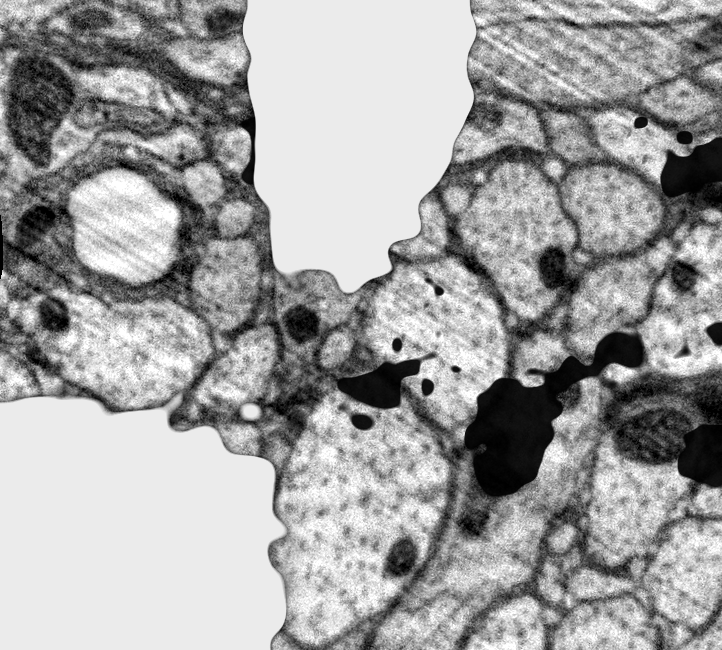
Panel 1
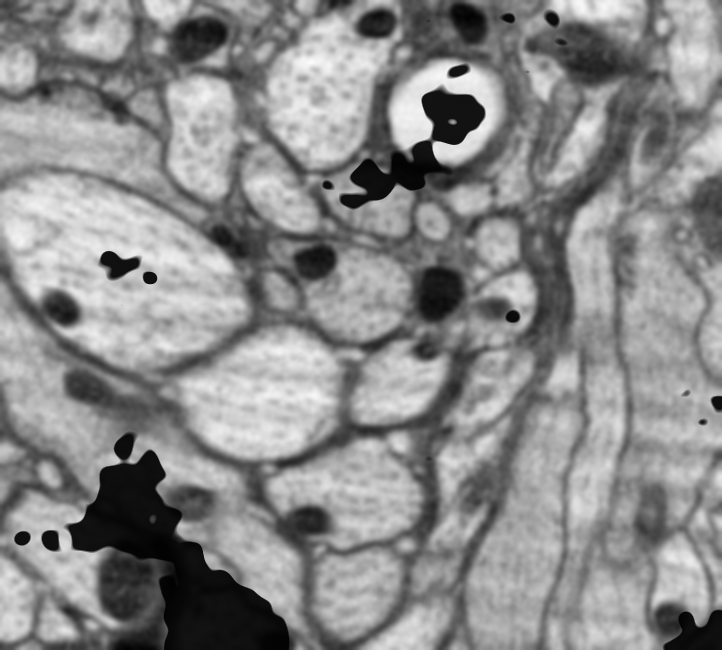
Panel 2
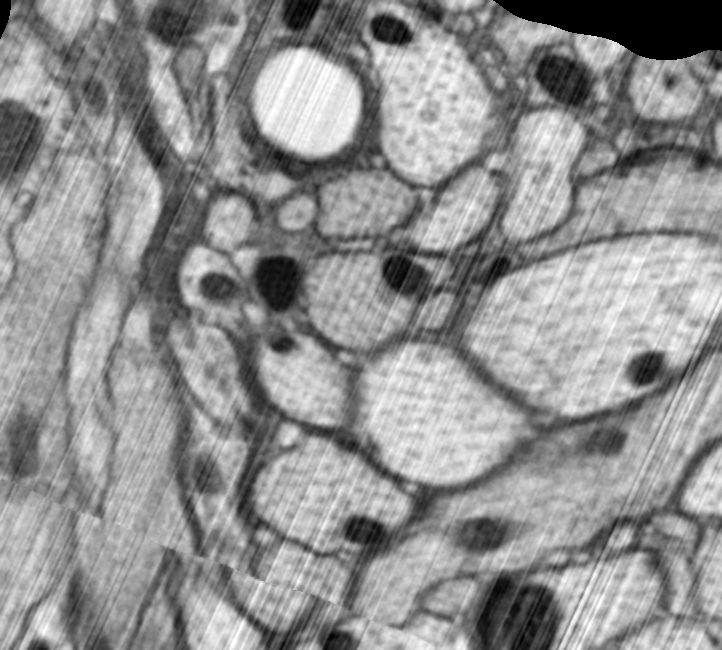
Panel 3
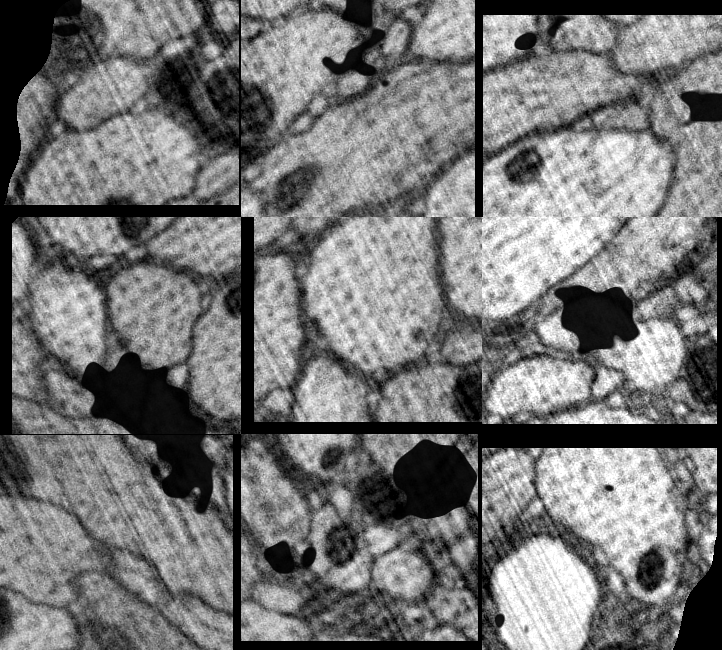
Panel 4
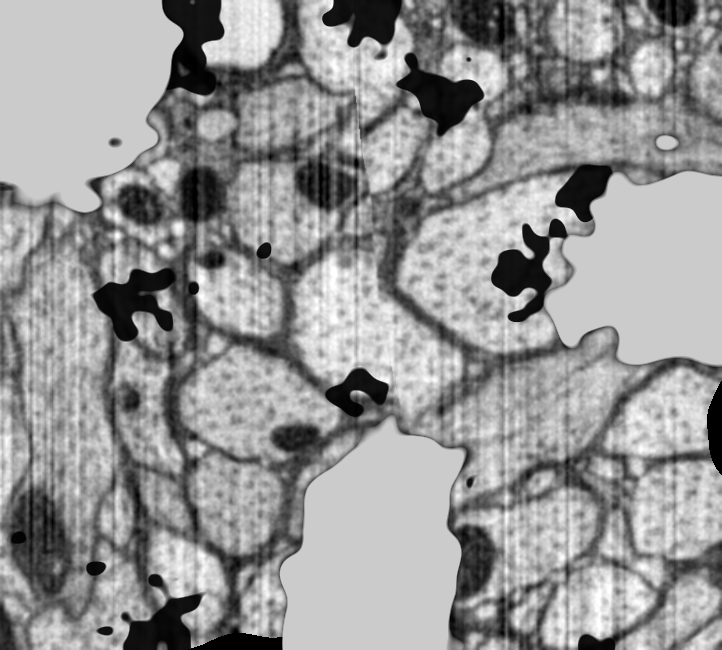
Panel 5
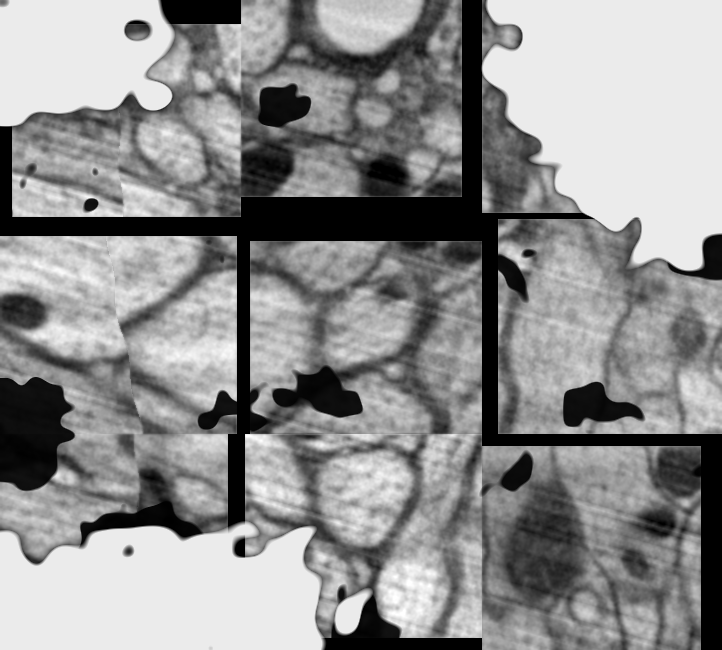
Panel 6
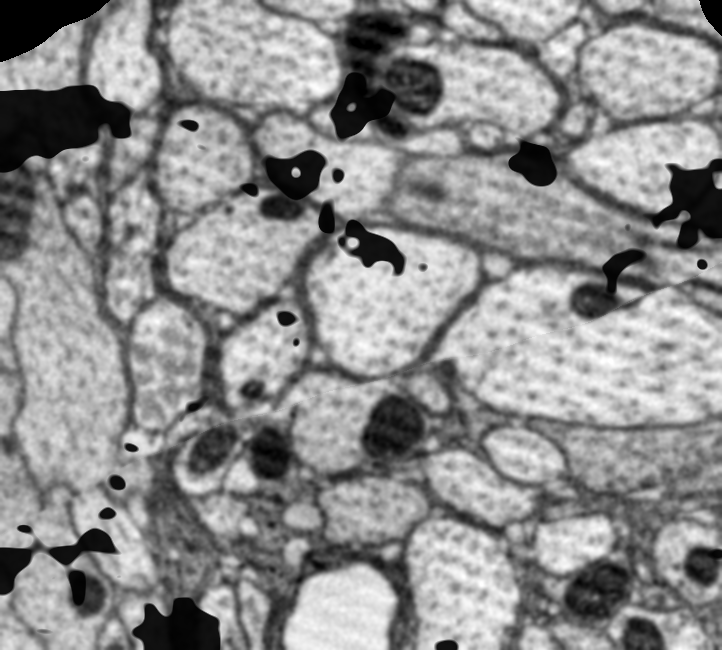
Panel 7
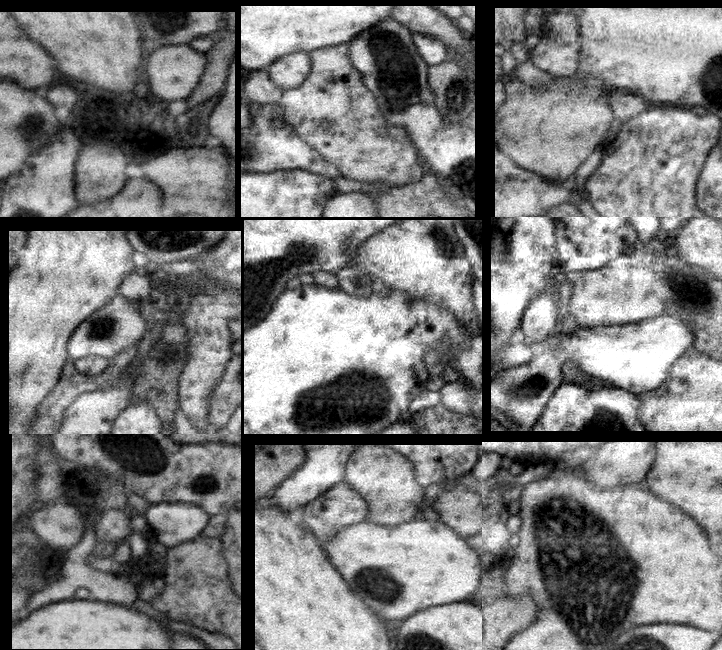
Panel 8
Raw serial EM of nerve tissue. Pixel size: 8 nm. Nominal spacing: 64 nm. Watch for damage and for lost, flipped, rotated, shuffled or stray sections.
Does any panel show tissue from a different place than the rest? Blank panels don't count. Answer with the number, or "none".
8

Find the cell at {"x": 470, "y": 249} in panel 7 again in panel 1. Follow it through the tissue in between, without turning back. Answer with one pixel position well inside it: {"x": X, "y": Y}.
{"x": 434, "y": 324}

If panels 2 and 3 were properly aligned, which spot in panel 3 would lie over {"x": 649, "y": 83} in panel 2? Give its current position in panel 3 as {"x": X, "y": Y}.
{"x": 110, "y": 33}

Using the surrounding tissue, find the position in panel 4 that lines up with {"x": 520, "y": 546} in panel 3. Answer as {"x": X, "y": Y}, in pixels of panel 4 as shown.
{"x": 292, "y": 161}

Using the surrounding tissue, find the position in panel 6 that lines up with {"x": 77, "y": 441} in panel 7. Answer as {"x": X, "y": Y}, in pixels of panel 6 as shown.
{"x": 573, "y": 275}

